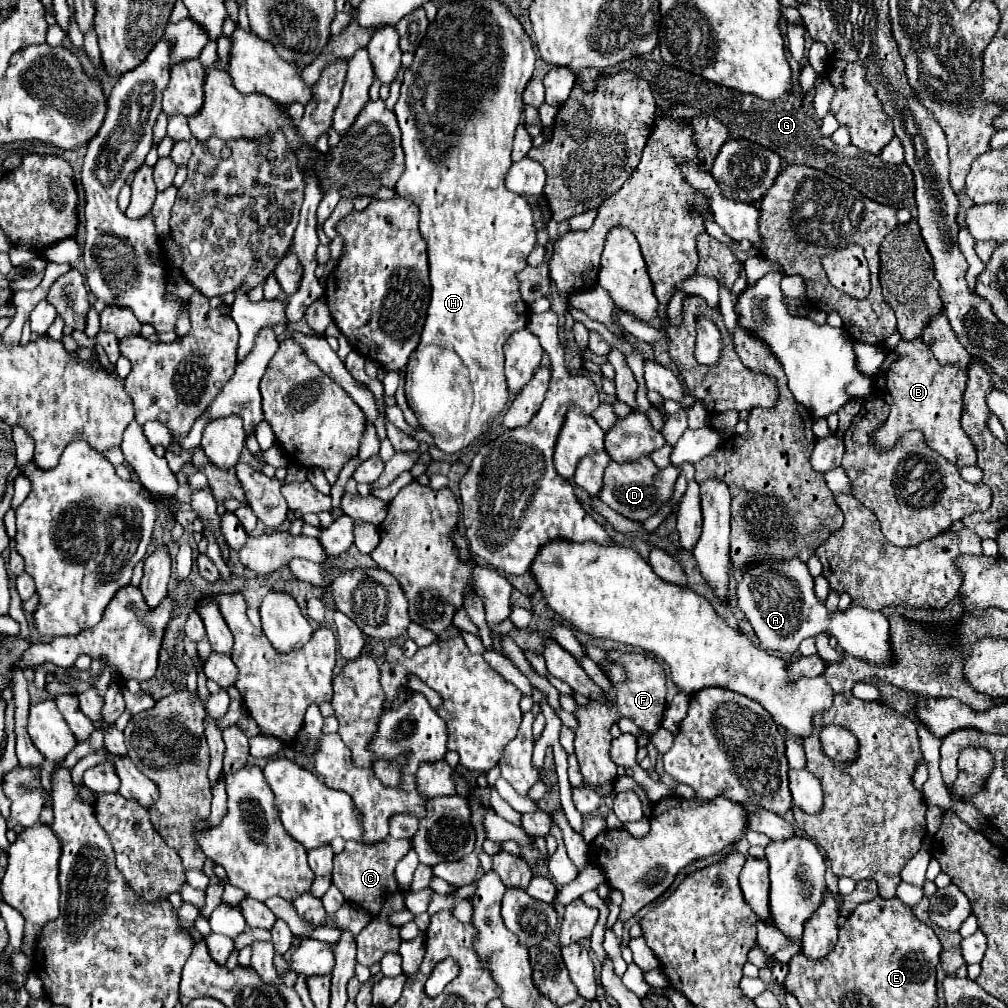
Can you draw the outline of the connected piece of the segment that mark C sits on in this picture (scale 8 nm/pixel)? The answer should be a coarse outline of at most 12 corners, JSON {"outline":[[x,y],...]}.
{"outline":[[346,842],[334,856],[332,882],[370,912],[356,936],[372,966],[398,952],[406,910],[394,878],[394,854]]}

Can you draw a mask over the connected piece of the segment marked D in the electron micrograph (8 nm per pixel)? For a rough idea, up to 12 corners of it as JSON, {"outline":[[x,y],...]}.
{"outline":[[610,462],[600,500],[642,522],[670,502],[680,470]]}

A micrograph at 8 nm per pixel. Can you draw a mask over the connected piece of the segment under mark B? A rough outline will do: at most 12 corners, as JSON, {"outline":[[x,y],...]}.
{"outline":[[922,338],[900,340],[876,378],[890,416],[902,432],[956,466],[978,452],[960,424],[966,370],[942,366]]}

